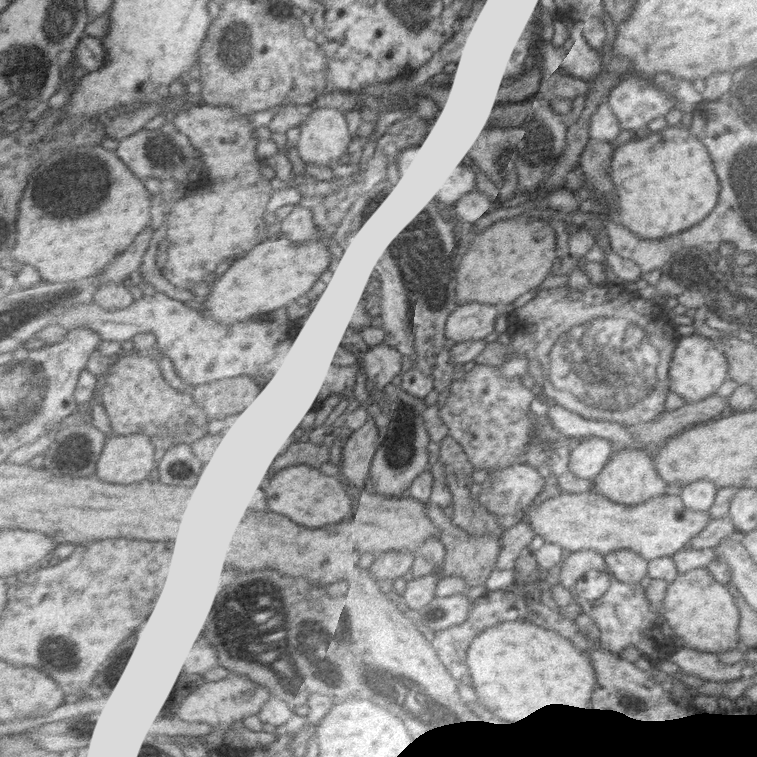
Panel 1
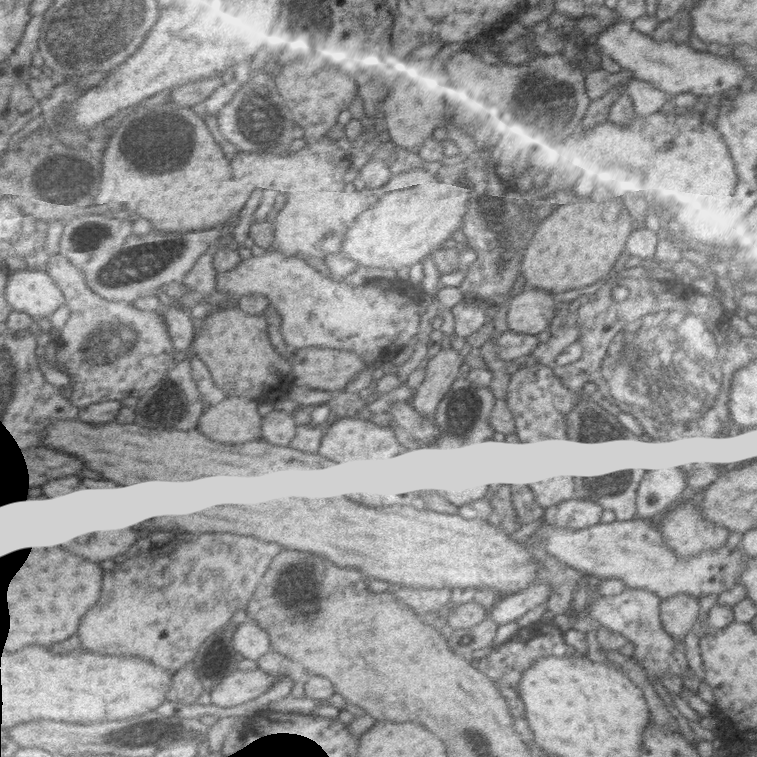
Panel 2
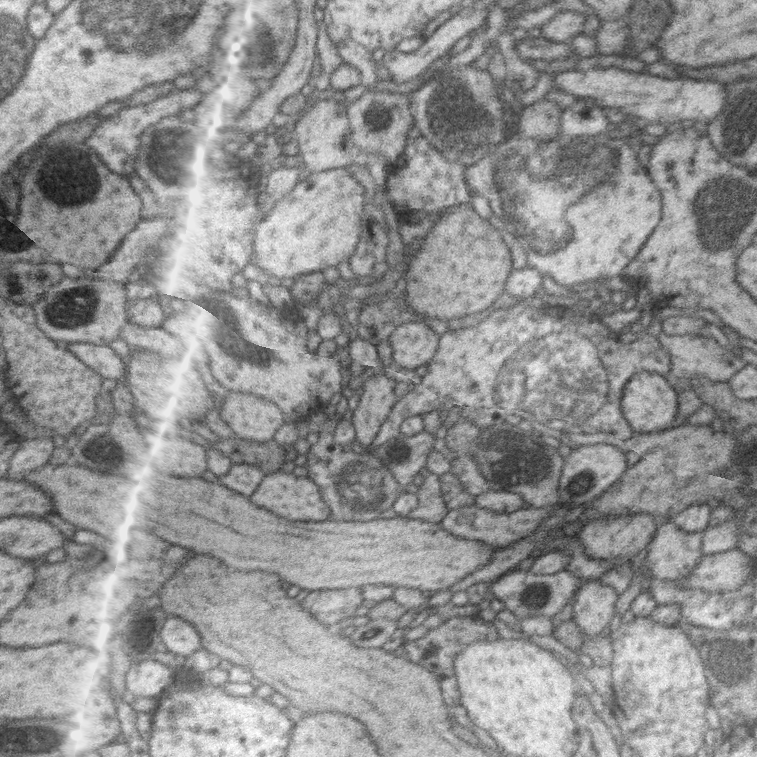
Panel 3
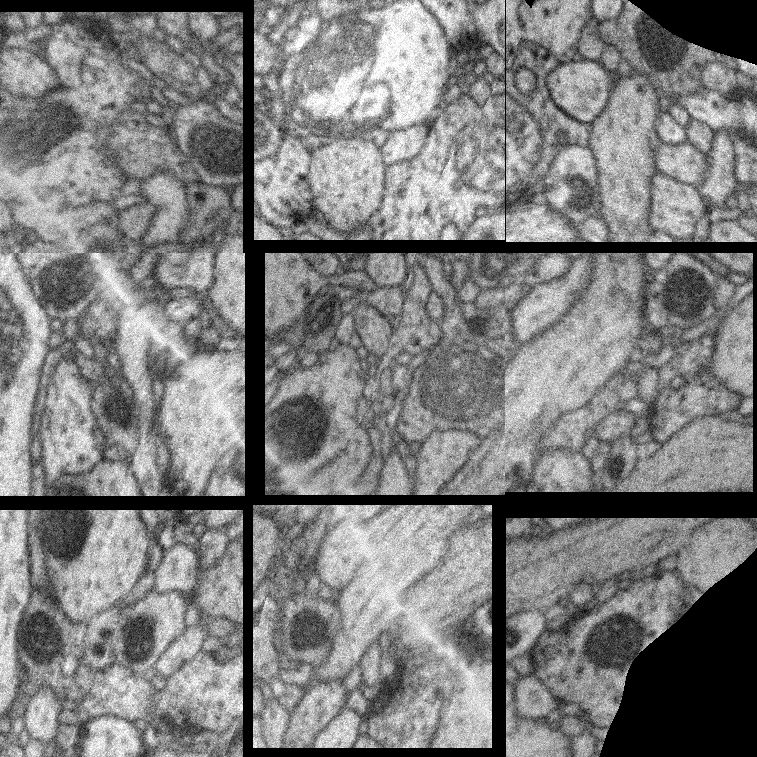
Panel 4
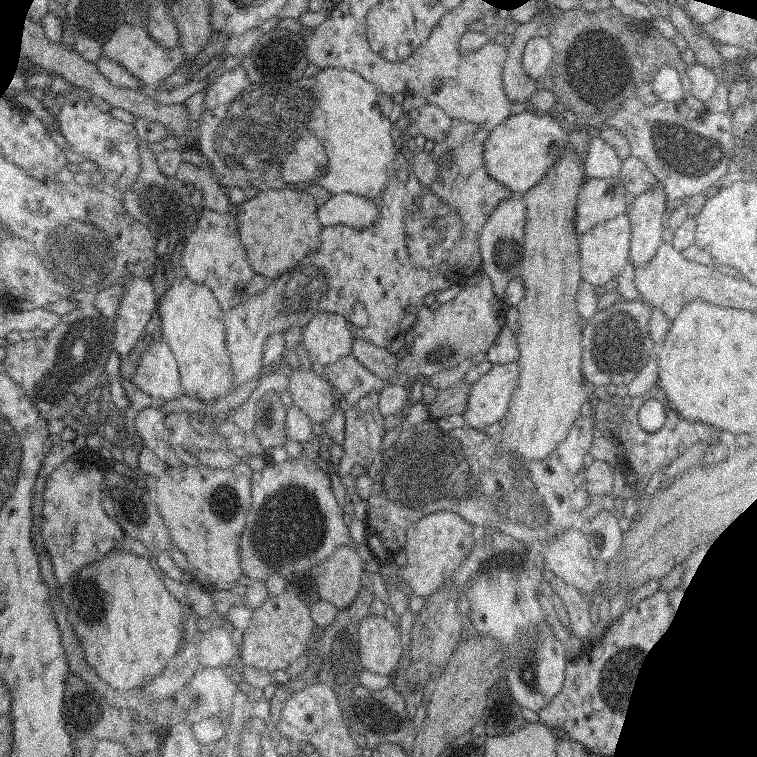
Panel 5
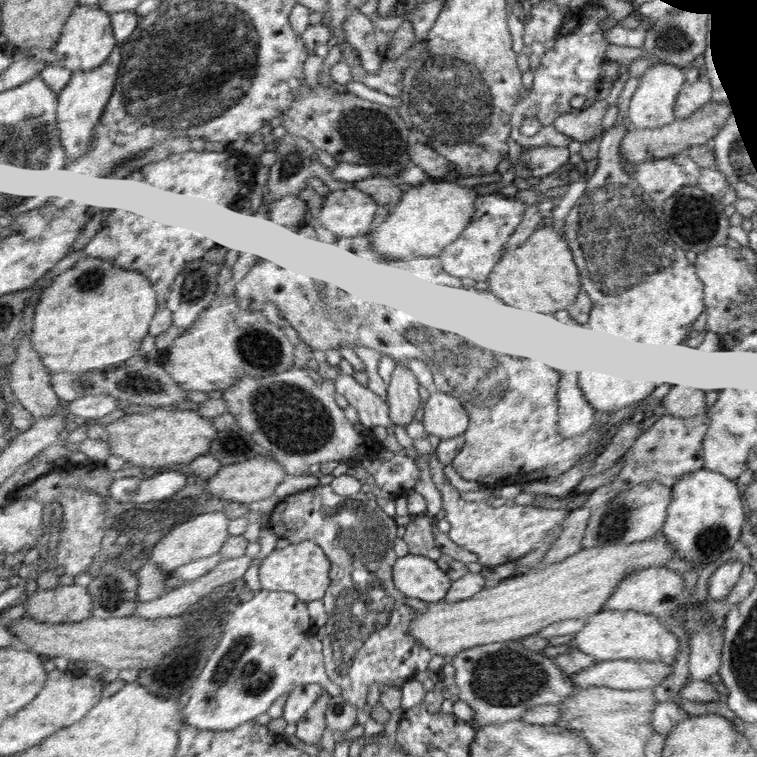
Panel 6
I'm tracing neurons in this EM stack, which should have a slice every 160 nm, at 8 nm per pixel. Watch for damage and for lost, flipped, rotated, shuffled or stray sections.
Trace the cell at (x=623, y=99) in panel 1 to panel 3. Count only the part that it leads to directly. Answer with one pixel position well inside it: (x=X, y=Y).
(x=659, y=101)

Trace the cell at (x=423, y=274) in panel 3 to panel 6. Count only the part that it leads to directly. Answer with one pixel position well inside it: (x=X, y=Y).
(x=541, y=278)

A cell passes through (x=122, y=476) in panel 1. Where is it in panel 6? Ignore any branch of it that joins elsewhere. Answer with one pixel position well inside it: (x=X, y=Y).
(x=203, y=536)

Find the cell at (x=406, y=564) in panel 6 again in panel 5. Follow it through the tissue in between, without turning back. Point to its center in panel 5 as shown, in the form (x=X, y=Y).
(x=489, y=400)

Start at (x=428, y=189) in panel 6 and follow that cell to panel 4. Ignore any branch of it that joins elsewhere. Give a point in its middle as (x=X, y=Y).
(x=278, y=285)

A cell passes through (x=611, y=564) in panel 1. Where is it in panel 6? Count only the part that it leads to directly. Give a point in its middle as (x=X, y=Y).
(x=613, y=716)

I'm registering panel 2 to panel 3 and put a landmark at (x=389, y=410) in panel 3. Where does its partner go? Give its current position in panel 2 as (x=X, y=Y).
(x=465, y=361)

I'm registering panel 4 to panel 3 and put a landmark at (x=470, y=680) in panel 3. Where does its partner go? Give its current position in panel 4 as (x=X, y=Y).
(x=726, y=387)

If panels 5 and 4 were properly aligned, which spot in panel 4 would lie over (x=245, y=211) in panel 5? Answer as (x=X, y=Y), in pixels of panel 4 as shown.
(x=315, y=145)

